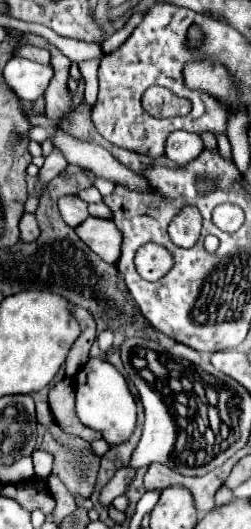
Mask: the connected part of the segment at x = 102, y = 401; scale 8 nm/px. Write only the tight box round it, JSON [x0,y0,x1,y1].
[73,356,137,448]

